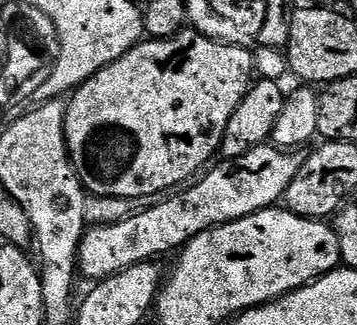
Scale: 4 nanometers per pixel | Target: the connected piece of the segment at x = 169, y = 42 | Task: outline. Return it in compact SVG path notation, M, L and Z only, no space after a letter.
M193 27L182 28L171 37L143 39L132 46L122 57L104 67L96 75L89 77L84 84L79 85L69 98L66 107L66 146L70 152L70 162L74 164L74 171L82 181L82 186L86 188L87 194L95 197L143 197L144 195L162 195L167 191L174 191L185 186L207 164L205 161L213 153L217 154L221 150L224 127L228 127L228 119L232 119L232 111L236 111L236 107L250 90L255 73L254 54L247 46L214 41L198 33Z

